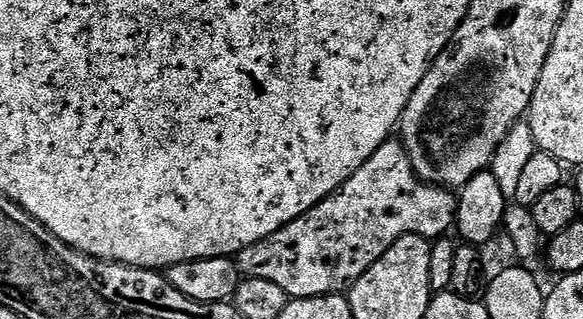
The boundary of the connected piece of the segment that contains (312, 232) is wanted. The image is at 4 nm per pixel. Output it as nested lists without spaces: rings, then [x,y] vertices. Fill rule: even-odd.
[[[390,141],[384,143],[363,166],[361,166],[334,195],[325,200],[295,221],[279,228],[271,237],[243,249],[235,257],[237,268],[246,279],[275,281],[279,289],[289,294],[290,300],[310,299],[320,295],[341,293],[353,284],[399,237],[404,235],[421,235],[430,241],[436,241],[446,234],[445,231],[457,221],[458,196],[450,188],[435,187],[425,183],[415,173],[405,151],[404,143]]]

